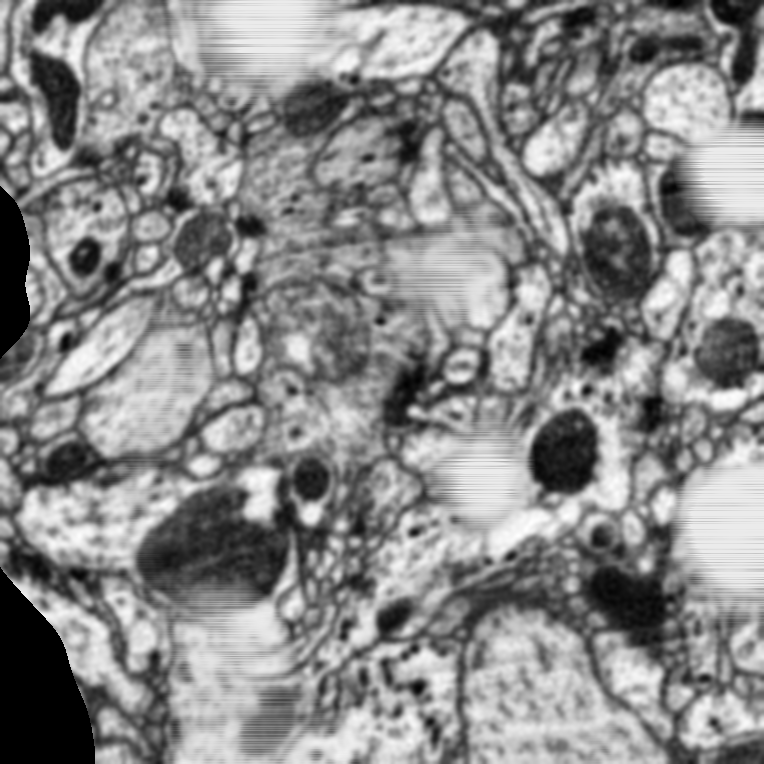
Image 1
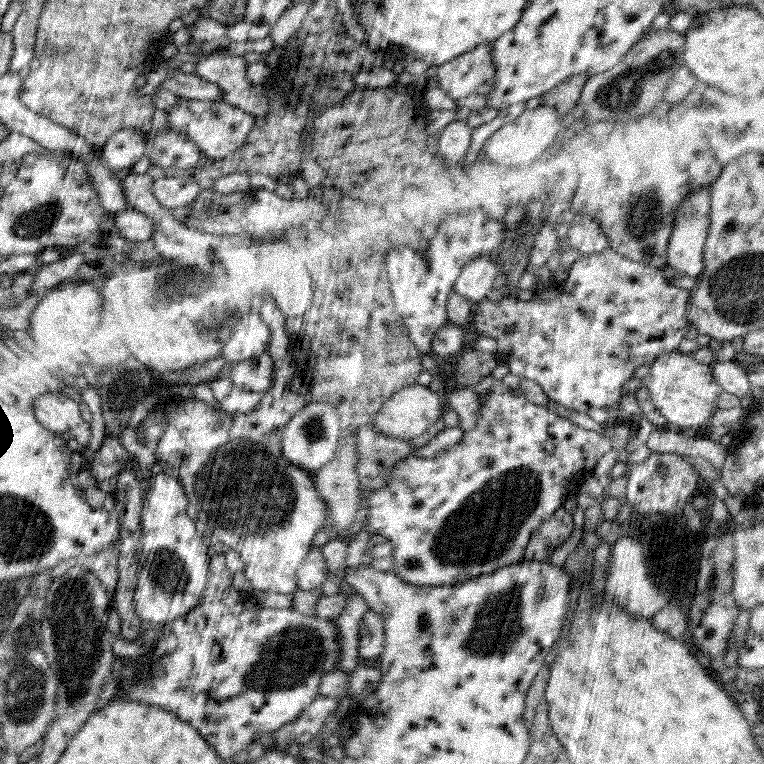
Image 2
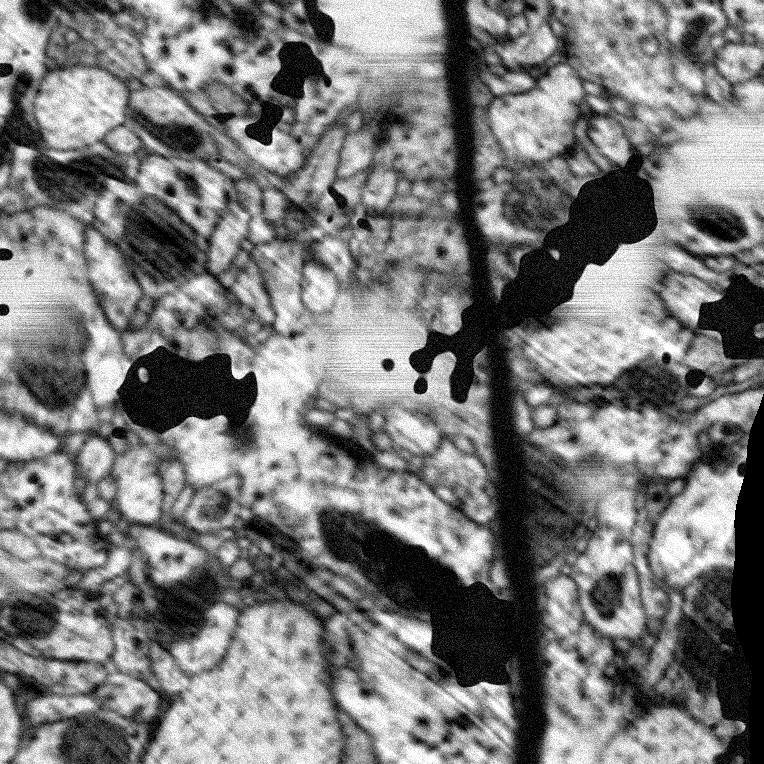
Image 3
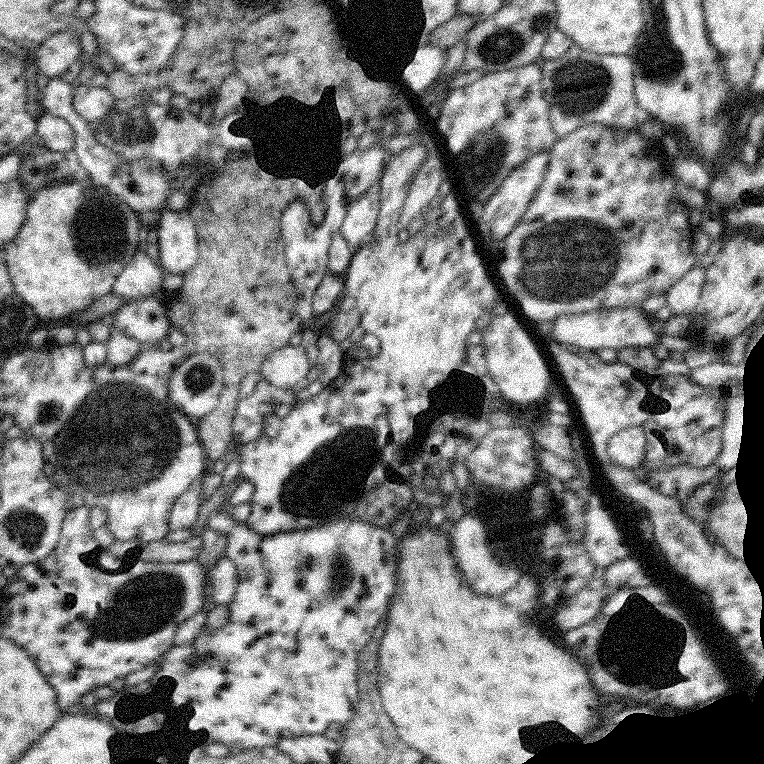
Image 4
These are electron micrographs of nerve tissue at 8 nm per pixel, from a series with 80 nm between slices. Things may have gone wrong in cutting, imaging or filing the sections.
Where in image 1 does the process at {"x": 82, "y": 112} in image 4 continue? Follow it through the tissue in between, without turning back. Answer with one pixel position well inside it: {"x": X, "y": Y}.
{"x": 153, "y": 225}

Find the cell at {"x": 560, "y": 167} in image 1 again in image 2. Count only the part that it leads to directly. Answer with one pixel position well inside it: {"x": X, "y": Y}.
{"x": 530, "y": 132}

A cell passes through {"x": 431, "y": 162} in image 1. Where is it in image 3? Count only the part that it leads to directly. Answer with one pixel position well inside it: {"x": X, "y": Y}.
{"x": 379, "y": 189}

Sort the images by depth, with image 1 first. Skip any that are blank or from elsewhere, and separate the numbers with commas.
1, 3, 4, 2

